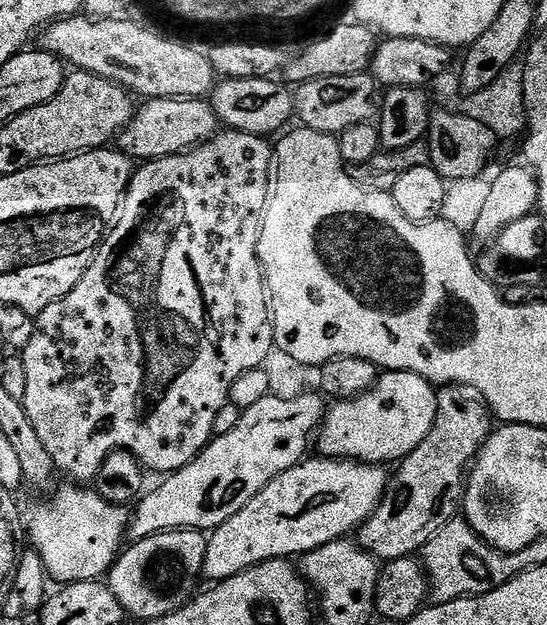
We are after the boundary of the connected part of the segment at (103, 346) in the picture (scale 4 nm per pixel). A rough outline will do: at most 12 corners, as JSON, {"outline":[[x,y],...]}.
{"outline":[[272,146],[130,175],[34,319],[55,471],[184,468],[275,353]]}

